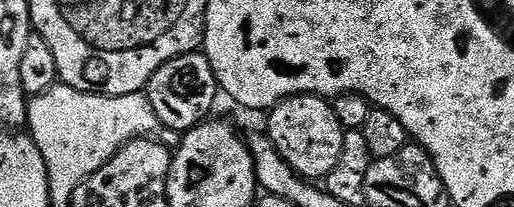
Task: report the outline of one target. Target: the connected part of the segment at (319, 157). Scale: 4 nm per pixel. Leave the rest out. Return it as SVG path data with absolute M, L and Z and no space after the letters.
M296 93L285 96L271 105L266 114L265 132L277 147L277 151L289 163L298 176L304 179L323 179L337 165L341 157L344 127L333 111L331 101L314 93Z

